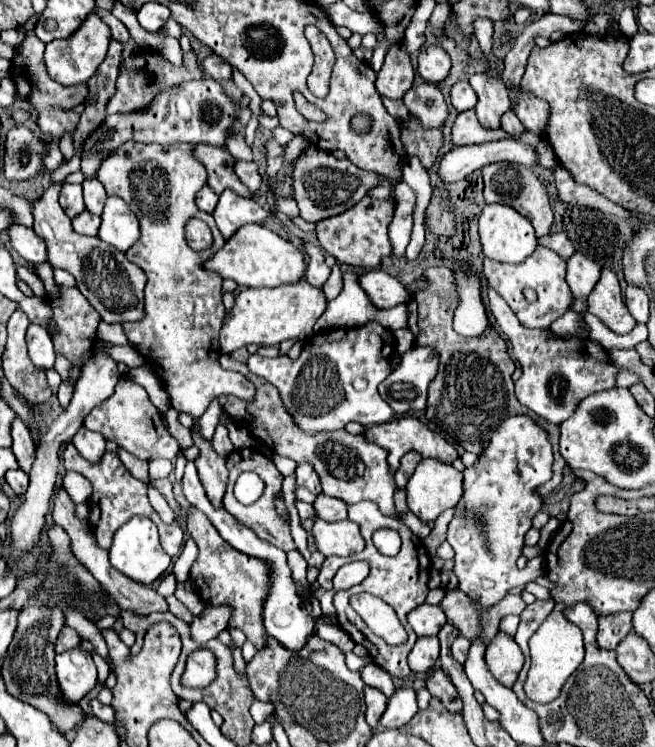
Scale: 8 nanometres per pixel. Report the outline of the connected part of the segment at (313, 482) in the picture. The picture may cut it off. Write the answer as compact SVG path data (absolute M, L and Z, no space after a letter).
M298 465L296 467L296 485L298 487L306 487L312 493L322 493L320 489L320 479L316 475L316 471L310 465Z

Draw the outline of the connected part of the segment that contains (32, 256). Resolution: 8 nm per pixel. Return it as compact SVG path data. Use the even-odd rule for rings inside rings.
M12 225L10 227L10 245L18 251L22 259L26 259L32 265L40 265L48 261L48 251L44 245L44 239L40 239L34 229L24 225Z

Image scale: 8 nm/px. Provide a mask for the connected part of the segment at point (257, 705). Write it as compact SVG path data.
M254 701L250 707L250 715L256 723L264 723L270 713L274 713L274 705L271 702Z

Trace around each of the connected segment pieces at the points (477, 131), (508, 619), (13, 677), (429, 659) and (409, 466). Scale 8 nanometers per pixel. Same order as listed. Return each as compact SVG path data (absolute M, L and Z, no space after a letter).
M474 109L460 113L452 127L452 141L456 145L476 145L476 143L484 143L484 141L496 141L502 137L506 137L506 135L500 135L498 131L486 131L478 123Z
M508 615L501 620L500 630L513 638L516 634L519 623L520 616Z
M40 605L40 607L22 607L18 617L18 629L14 633L12 645L2 663L2 679L6 683L6 691L40 709L50 717L50 721L62 731L74 731L82 725L84 715L80 705L64 705L60 701L60 689L56 685L56 671L54 671L54 643L64 625L64 611L56 605Z
M420 637L408 655L408 665L414 673L426 673L438 661L438 637Z
M410 451L410 453L406 453L404 457L402 457L402 461L400 461L400 467L398 467L398 471L396 471L396 483L398 483L398 487L400 489L404 489L406 487L406 483L408 483L408 479L410 479L410 475L414 473L414 469L416 469L416 465L420 463L420 459L422 459L422 455L420 453L416 453L416 451Z

